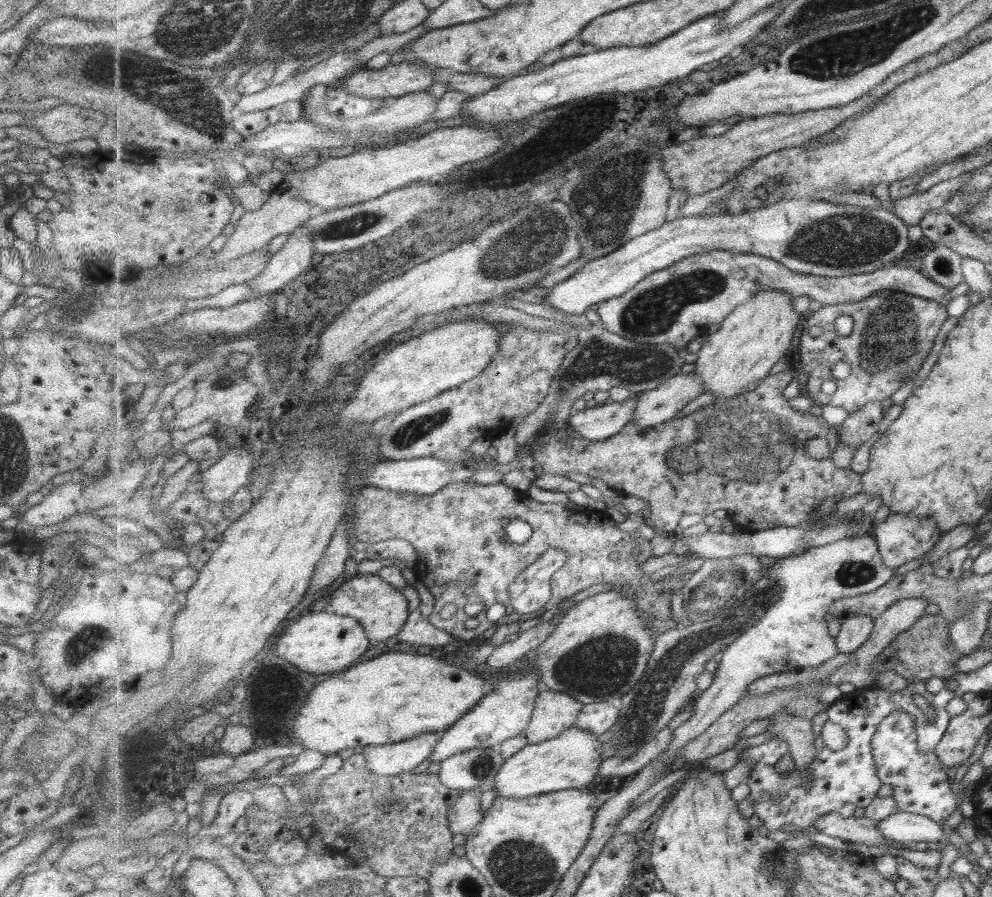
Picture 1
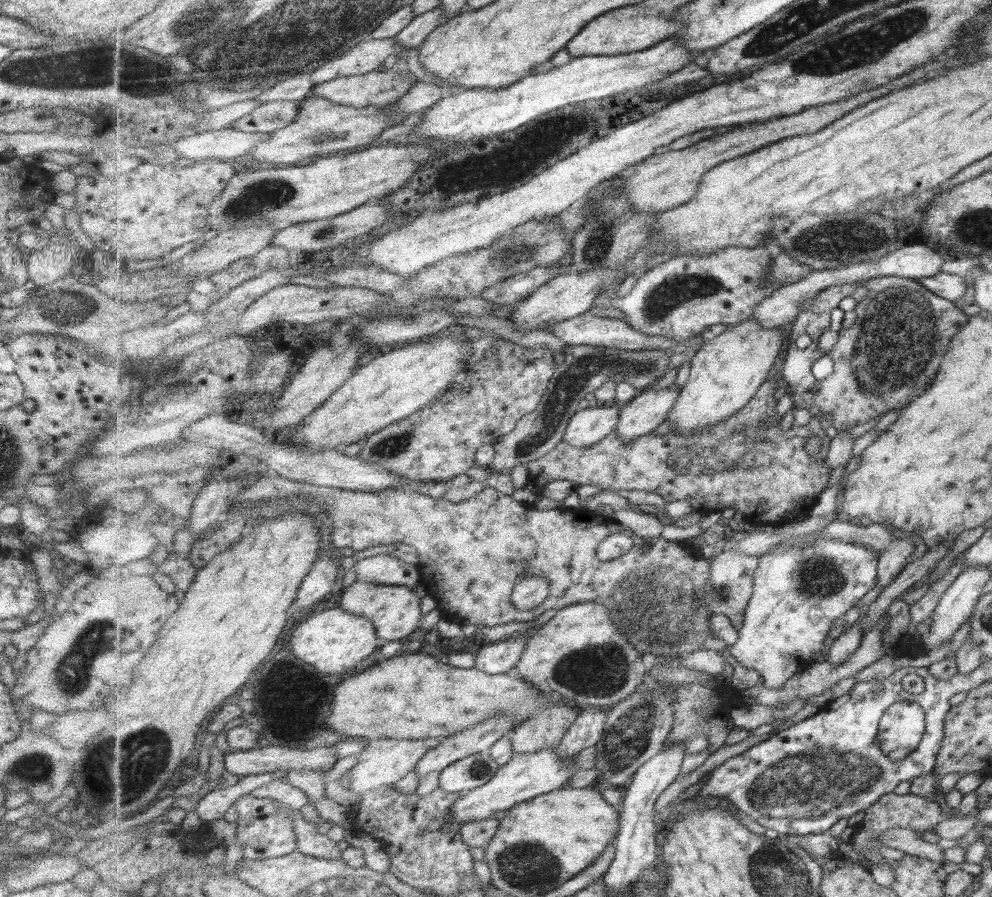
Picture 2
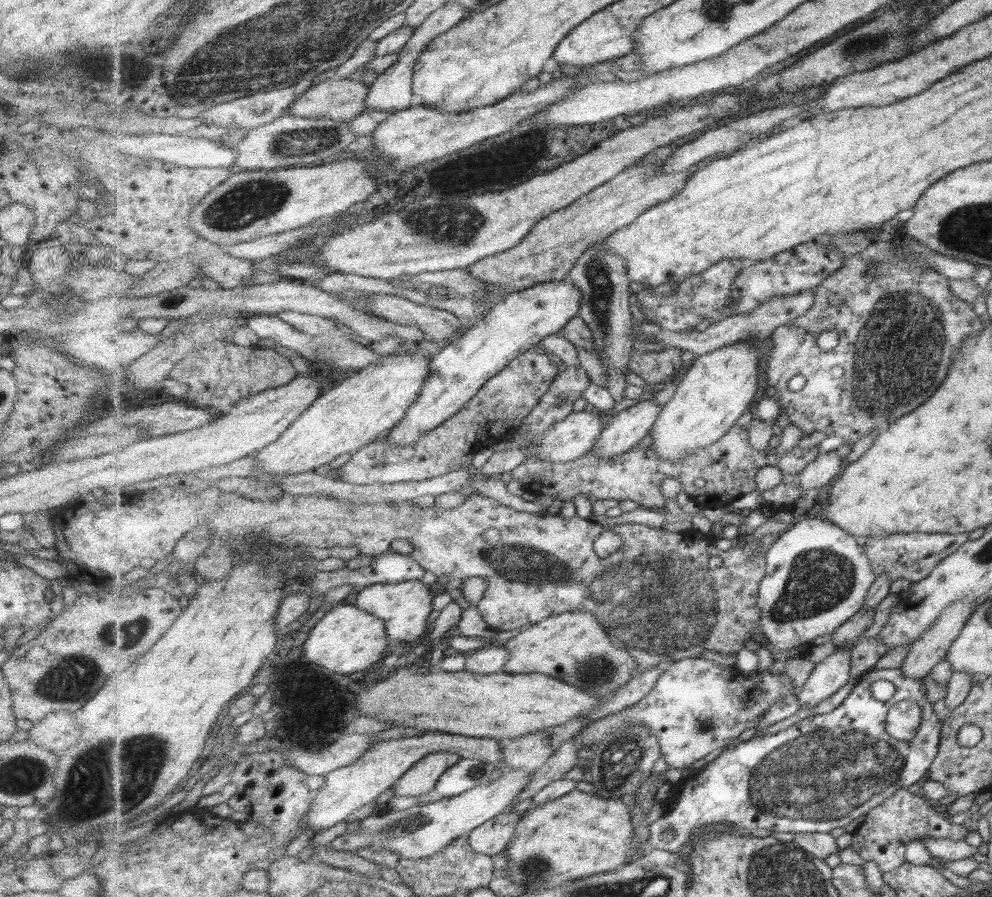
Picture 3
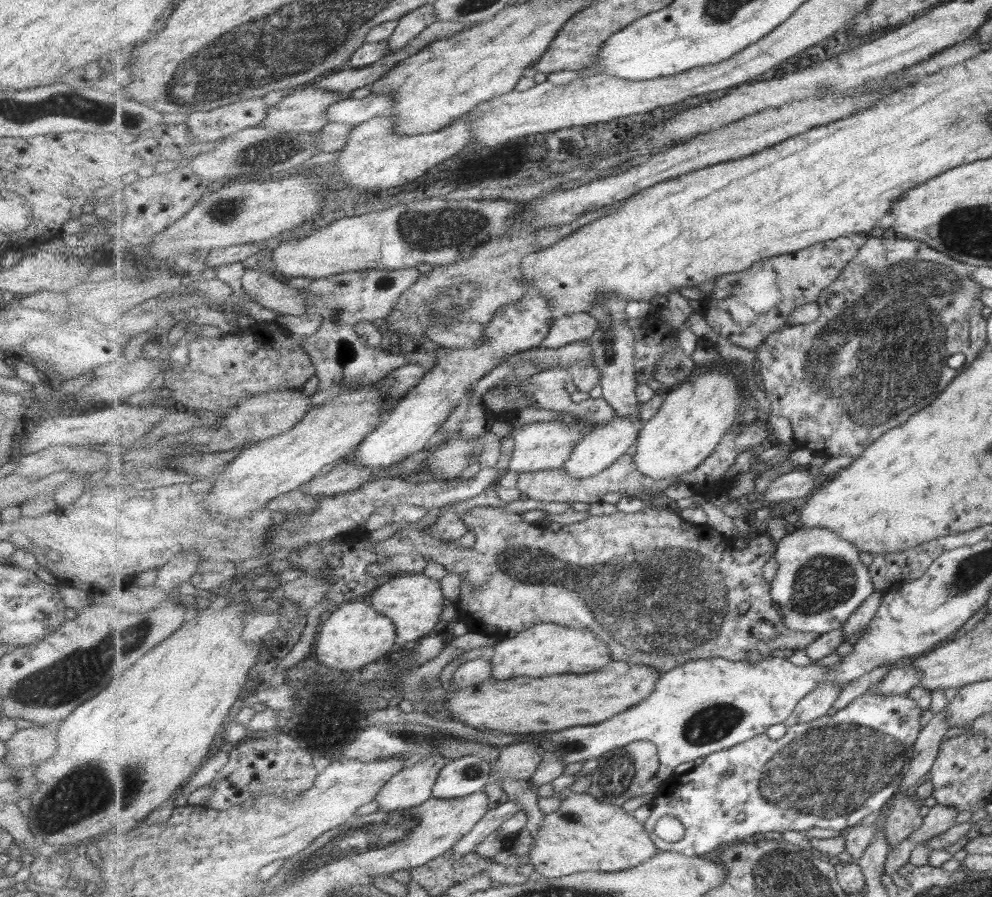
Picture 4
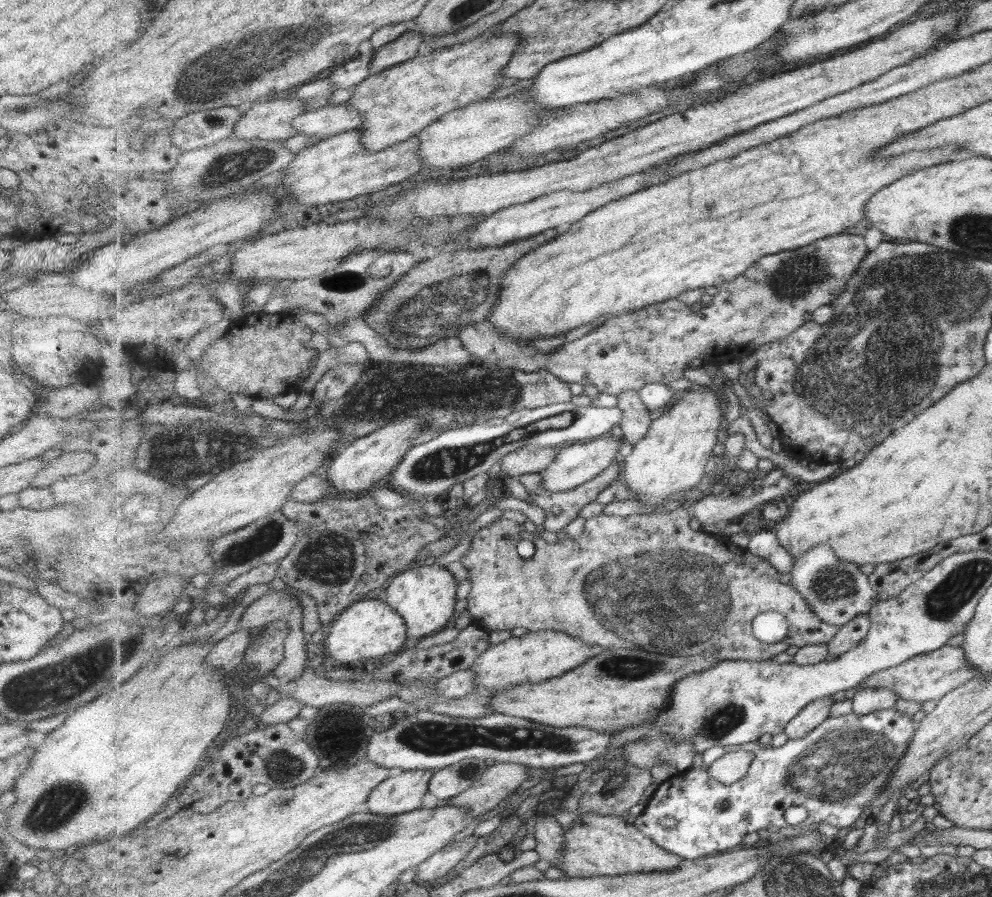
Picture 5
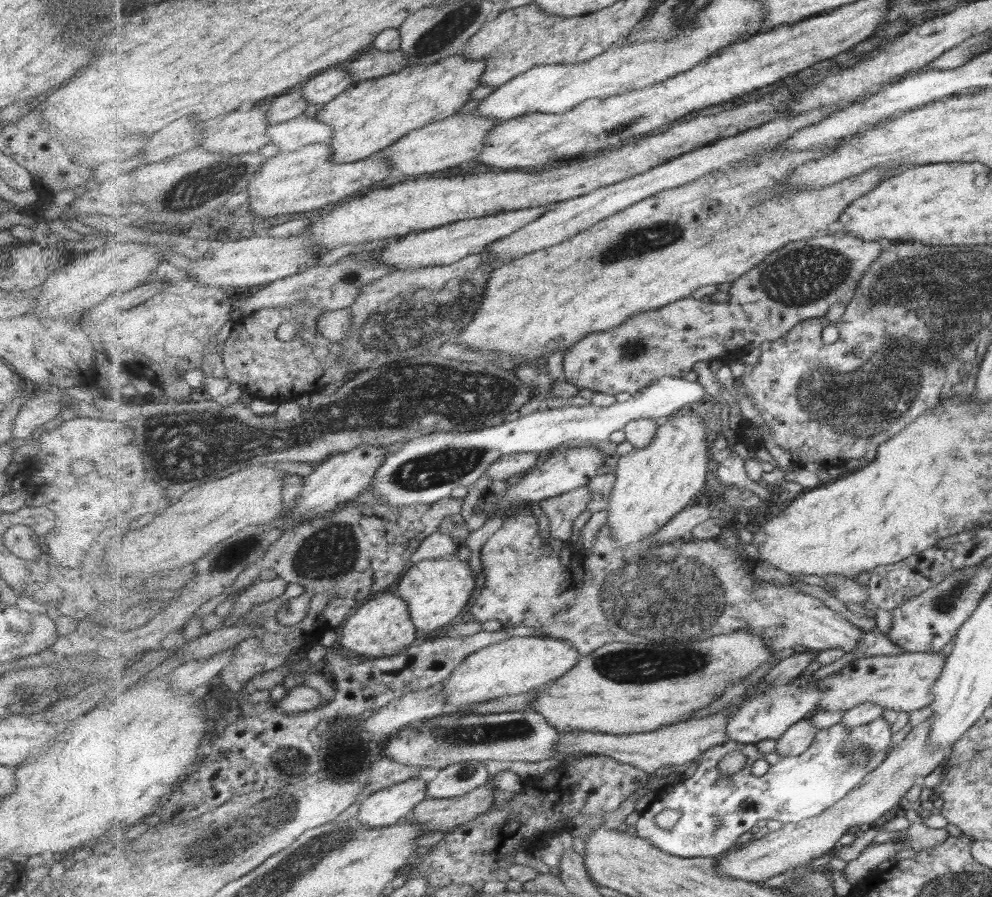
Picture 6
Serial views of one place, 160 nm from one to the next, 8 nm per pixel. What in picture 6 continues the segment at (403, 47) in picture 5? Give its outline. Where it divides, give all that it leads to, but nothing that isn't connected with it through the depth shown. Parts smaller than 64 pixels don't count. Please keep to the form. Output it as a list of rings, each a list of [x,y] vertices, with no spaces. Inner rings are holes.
[[[371,48],[367,53],[348,64],[347,74],[357,81],[378,79],[381,76],[391,76],[408,67],[408,61],[401,48],[393,54],[383,54],[378,49]]]

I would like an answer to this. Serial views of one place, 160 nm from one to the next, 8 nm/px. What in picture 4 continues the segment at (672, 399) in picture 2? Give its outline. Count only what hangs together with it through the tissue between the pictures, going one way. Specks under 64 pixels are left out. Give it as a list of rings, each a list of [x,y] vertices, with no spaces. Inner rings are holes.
[[[616,416],[611,422],[602,425],[591,426],[584,438],[572,452],[563,469],[569,476],[576,479],[586,479],[605,471],[614,462],[617,462],[625,452],[638,442],[643,422]]]

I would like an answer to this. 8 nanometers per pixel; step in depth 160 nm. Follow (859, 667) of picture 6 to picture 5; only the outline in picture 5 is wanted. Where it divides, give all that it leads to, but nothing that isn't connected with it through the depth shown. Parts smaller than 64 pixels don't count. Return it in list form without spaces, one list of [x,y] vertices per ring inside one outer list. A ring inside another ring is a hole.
[[[944,646],[938,651],[913,656],[911,659],[903,661],[903,664],[899,666],[877,671],[867,680],[864,680],[860,686],[863,686],[863,689],[885,687],[894,690],[900,699],[922,703],[925,700],[938,701],[943,695],[953,691],[954,688],[961,686],[966,680],[975,676],[976,672],[965,662],[961,648]]]

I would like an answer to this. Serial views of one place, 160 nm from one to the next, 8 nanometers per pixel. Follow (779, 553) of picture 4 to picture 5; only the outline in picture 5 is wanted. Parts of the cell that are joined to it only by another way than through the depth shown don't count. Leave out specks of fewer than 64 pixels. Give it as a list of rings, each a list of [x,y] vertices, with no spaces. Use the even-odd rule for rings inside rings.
[[[818,546],[799,560],[793,559],[791,574],[790,585],[808,600],[818,617],[827,624],[847,624],[858,614],[868,613],[880,600],[870,584],[870,576],[863,574],[858,564],[839,560],[829,546]]]

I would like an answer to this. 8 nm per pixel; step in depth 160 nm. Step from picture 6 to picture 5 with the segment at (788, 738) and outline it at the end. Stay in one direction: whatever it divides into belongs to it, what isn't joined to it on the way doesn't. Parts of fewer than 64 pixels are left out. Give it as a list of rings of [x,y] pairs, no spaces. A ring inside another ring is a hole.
[[[827,697],[825,699],[814,700],[809,706],[805,707],[798,715],[786,726],[786,736],[789,739],[803,738],[814,728],[817,728],[831,714],[831,706],[838,697]]]

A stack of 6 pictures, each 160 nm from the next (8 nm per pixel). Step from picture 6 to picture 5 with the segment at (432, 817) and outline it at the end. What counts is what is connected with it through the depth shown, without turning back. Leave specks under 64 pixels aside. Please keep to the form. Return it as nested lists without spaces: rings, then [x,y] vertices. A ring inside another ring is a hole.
[[[496,761],[466,792],[440,803],[467,809],[469,819],[485,814],[493,810],[499,802],[513,795],[517,788],[530,777],[527,775],[527,770],[529,767],[524,764]]]

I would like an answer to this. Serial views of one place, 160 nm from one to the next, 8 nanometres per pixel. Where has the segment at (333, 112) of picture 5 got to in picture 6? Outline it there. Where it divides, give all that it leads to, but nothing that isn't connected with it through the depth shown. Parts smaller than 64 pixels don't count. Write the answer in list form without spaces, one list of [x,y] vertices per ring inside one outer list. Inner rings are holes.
[[[306,115],[271,125],[266,134],[270,143],[279,146],[280,153],[293,152],[310,144],[329,143],[333,135],[333,127]]]

